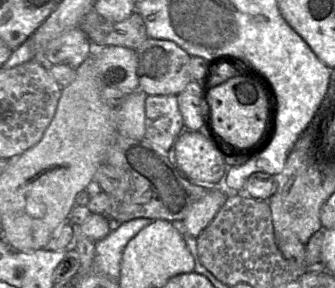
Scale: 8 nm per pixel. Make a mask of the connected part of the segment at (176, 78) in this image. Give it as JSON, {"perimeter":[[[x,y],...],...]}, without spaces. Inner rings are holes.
{"perimeter":[[[148,37],[135,51],[139,90],[147,96],[178,96],[191,82],[191,57],[174,42]]]}

